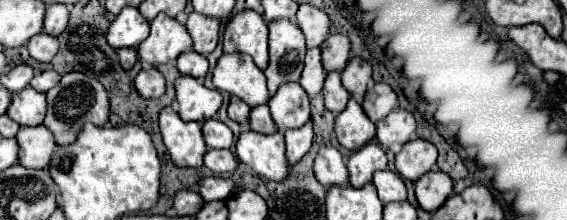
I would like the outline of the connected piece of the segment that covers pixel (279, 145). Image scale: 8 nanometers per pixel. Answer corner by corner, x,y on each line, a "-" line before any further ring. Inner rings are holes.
242,130
236,142
236,156
248,164
264,180
284,180
288,176
288,160
284,156
284,134
258,134

